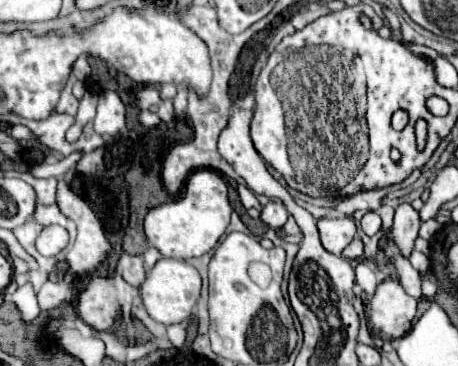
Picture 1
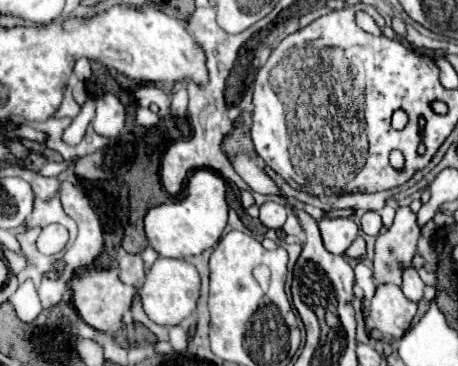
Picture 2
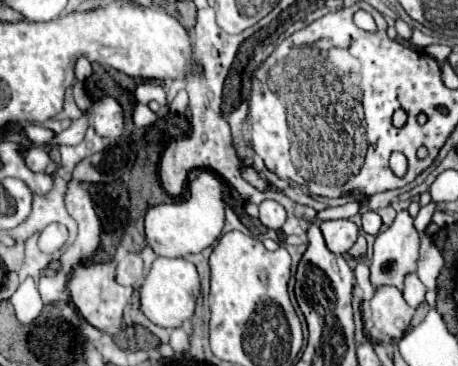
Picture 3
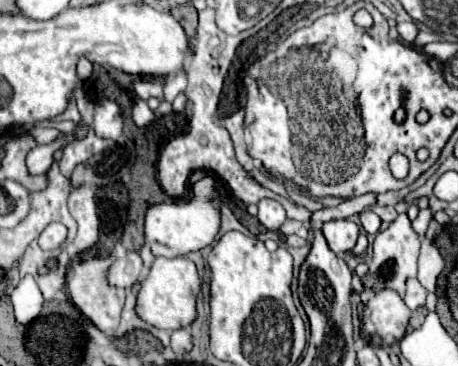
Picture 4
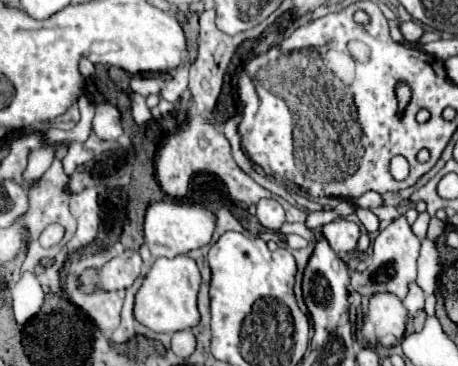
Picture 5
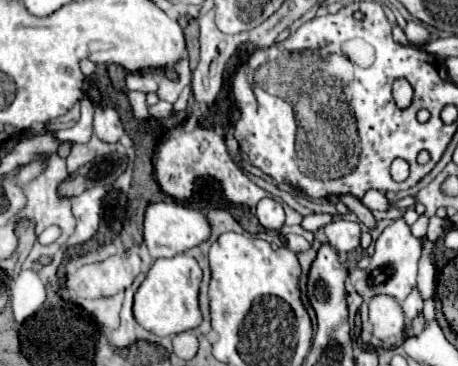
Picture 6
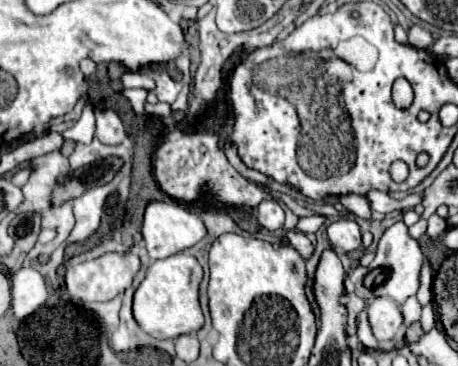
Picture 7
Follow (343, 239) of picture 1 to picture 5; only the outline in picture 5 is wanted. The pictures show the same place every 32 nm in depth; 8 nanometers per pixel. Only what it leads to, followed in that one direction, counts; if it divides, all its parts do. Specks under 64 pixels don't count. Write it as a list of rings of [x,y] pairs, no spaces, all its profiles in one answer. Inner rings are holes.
[[[334,220],[330,224],[326,224],[322,228],[326,240],[330,242],[332,250],[342,254],[342,252],[352,252],[358,244],[358,238],[360,238],[360,228],[358,224],[350,222],[350,220]]]

